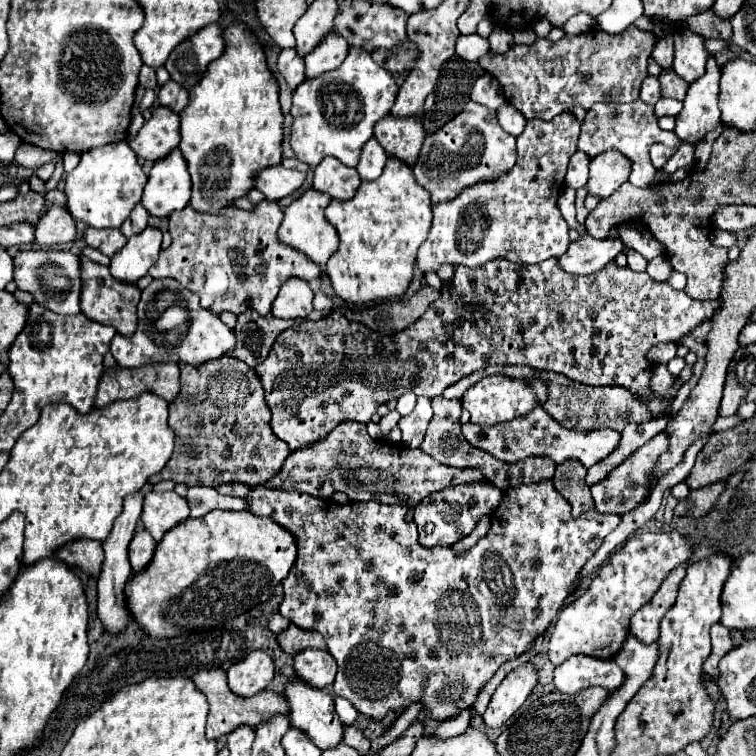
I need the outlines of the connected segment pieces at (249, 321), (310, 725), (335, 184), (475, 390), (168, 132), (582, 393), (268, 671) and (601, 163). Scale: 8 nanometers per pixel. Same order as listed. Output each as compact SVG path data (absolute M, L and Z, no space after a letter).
M248 308L246 312L242 312L242 316L238 316L238 322L234 328L236 348L230 350L228 356L234 356L254 368L262 360L266 360L266 356L280 332L284 332L286 328L292 328L292 326L300 326L308 320L318 321L329 314L330 312L313 310L304 320L280 320L272 314L258 316L258 312Z
M292 678L286 682L284 686L284 698L290 704L290 722L292 726L300 728L302 732L308 734L308 738L322 750L326 748L334 748L342 742L342 728L344 724L340 722L338 714L334 712L334 700L330 698L330 694L326 694L324 690L318 690L314 686L308 686L306 682L302 682L302 678Z
M326 156L326 160L314 168L314 188L326 192L330 198L348 200L354 196L358 186L360 176L356 168L350 168L340 160Z
M488 376L480 382L476 382L468 392L462 396L462 406L470 412L470 422L476 424L500 424L506 420L512 420L516 416L524 416L530 410L538 406L534 394L528 390L528 386L520 380L512 380L506 376Z
M156 106L150 120L144 122L138 136L128 142L136 156L144 160L160 160L180 144L180 118L166 106Z
M540 370L540 376L548 382L548 400L544 410L554 416L562 426L566 428L578 428L578 430L596 430L596 428L612 428L622 432L622 428L628 422L644 422L650 418L650 412L646 412L648 400L634 400L626 388L590 388L584 384L578 384L562 374L556 372L544 372Z
M252 650L228 668L228 686L238 696L254 696L264 690L274 676L272 658L262 650Z
M606 150L592 158L590 162L590 178L586 182L586 190L590 196L608 198L612 192L616 192L630 174L630 160L624 158L620 152Z

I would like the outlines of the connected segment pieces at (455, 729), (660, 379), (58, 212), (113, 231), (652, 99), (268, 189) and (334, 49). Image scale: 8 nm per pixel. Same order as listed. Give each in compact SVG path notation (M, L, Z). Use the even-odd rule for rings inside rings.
M462 712L462 716L456 716L454 720L442 722L434 734L440 738L450 738L450 736L462 734L470 726L470 720L472 720L472 712Z
M658 366L654 370L654 378L650 378L650 388L656 396L666 396L670 388L674 386L674 376L668 372L666 366Z
M50 204L38 220L36 240L38 244L64 244L76 240L76 220L64 206Z
M88 226L84 232L84 240L88 246L98 248L100 252L104 252L106 256L116 254L124 244L126 244L126 236L122 236L122 232L118 228L92 228Z
M648 76L648 78L642 82L640 100L648 102L648 104L656 104L656 102L660 100L660 84L658 84L658 78L656 78L656 76Z
M276 166L276 168L264 168L262 172L258 172L254 176L254 188L262 192L268 200L280 200L284 196L290 196L296 188L300 188L304 180L306 180L304 172Z
M328 32L326 38L322 38L322 44L318 44L318 48L314 48L314 52L310 52L310 56L304 58L306 78L314 78L328 70L338 68L346 56L348 56L346 40L342 40L342 36L338 36L336 32Z

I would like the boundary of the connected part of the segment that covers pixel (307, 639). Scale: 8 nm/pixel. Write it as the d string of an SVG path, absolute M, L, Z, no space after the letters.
M290 624L288 630L278 634L278 642L280 642L282 650L288 652L288 654L298 654L304 648L318 648L318 650L326 648L326 642L322 640L322 634L318 634L314 630L298 628L296 624Z

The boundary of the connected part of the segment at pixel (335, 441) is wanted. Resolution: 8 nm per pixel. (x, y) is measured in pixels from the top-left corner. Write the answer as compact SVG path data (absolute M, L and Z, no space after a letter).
M342 422L322 442L312 448L292 452L280 474L266 482L270 488L296 490L318 498L330 498L334 492L344 492L352 502L376 500L382 504L416 506L428 494L444 490L452 484L486 480L482 472L472 468L450 468L438 464L430 454L420 448L406 448L404 444L390 444L372 440L366 426L360 422Z

